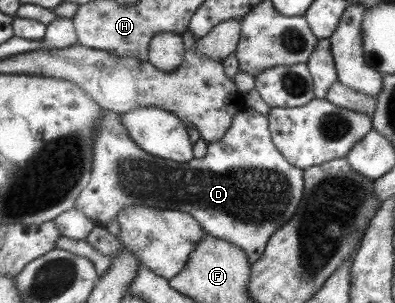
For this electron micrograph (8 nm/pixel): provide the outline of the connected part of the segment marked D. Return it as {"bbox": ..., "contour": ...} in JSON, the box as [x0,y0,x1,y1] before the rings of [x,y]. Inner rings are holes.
{"bbox":[74,107,303,264],"contour":[[[245,107],[236,113],[230,128],[222,137],[206,144],[206,154],[202,158],[192,158],[192,161],[186,163],[171,162],[162,158],[157,158],[149,153],[144,153],[140,150],[139,146],[136,146],[135,142],[132,142],[130,135],[127,134],[126,127],[122,125],[122,117],[119,117],[118,113],[113,111],[101,110],[99,121],[97,121],[97,130],[93,136],[92,147],[92,162],[91,178],[88,181],[86,188],[80,192],[78,198],[76,198],[74,208],[79,210],[82,214],[87,215],[89,219],[96,222],[96,226],[103,226],[104,223],[114,220],[116,213],[119,213],[120,209],[125,206],[147,206],[148,208],[157,208],[160,210],[180,211],[191,215],[192,218],[199,222],[203,232],[208,233],[210,236],[220,238],[226,242],[232,243],[234,246],[240,247],[244,254],[247,255],[248,262],[251,264],[259,260],[263,256],[263,250],[267,246],[267,241],[281,226],[284,226],[292,217],[295,216],[296,209],[299,206],[299,202],[302,200],[303,192],[303,179],[302,172],[298,167],[291,166],[278,151],[276,151],[274,143],[271,141],[271,133],[267,124],[267,115],[262,115],[252,108]]]}

